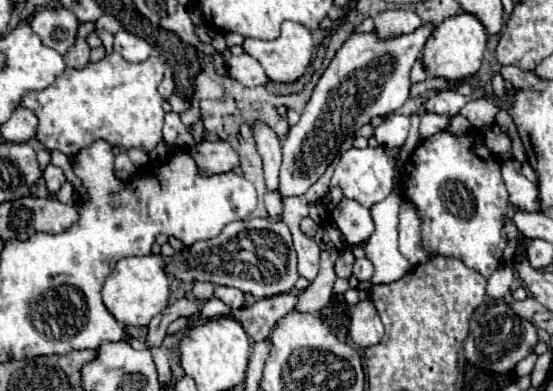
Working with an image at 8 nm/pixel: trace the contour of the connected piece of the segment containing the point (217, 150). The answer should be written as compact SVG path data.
M223 139L201 141L189 153L207 175L225 173L225 171L229 171L229 169L233 169L233 167L237 167L241 163L239 151L235 147L231 147L231 143L227 143Z

